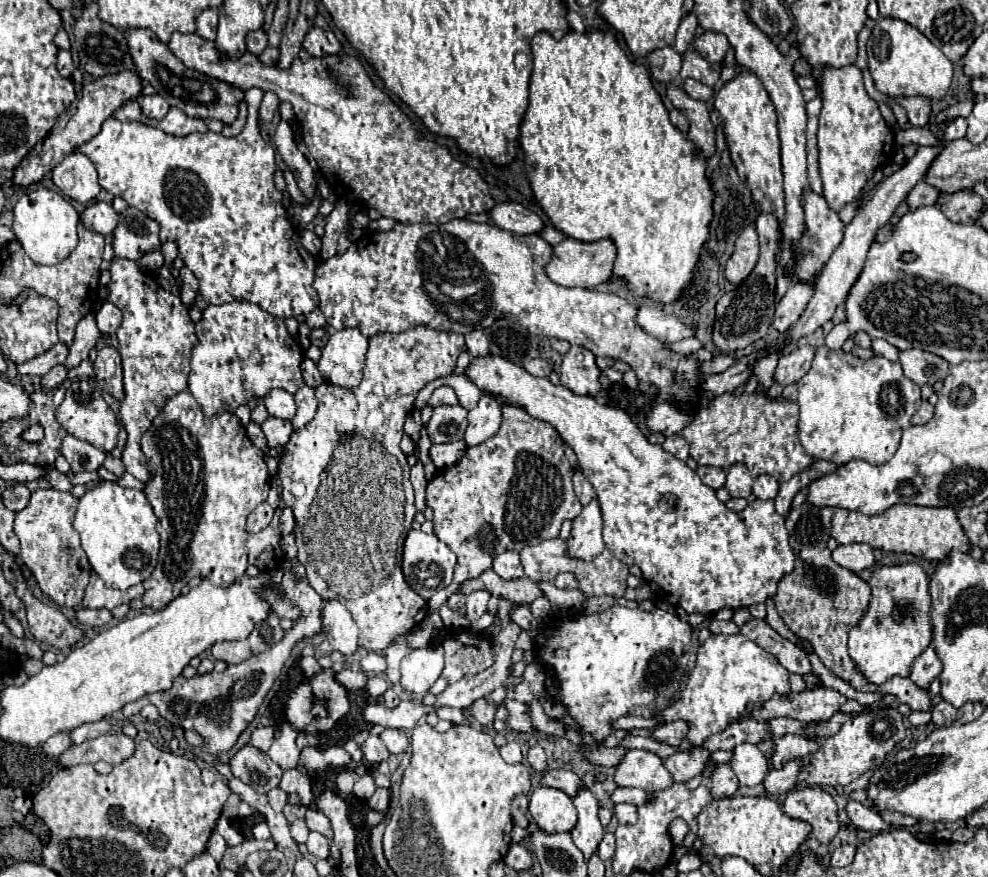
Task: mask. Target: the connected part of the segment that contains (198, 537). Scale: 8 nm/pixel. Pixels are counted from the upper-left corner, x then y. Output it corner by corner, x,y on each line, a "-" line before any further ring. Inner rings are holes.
180,392
166,402
152,426
144,432
140,446
152,474
152,480
146,484
146,498
158,518
156,530
160,534
160,558
152,576
144,582
144,606
154,610
166,608
166,604
180,596
184,582
188,584
194,577
208,578
224,588
236,584
248,568
246,518
268,498
270,490
270,474
262,450
250,442
244,426
232,412
206,418
190,392

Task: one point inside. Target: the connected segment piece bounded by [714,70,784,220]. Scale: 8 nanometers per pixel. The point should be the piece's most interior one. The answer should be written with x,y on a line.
749,117

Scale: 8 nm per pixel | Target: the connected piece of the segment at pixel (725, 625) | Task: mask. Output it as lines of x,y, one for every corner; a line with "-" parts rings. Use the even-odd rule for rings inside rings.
712,620
710,624
710,630
714,634
738,634
740,628
730,620
730,622
722,622
722,620

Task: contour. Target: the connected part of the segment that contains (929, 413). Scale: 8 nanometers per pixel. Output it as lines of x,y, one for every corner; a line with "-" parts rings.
924,400
920,410
912,416
912,424
926,424
932,416
934,416
934,406
928,400

